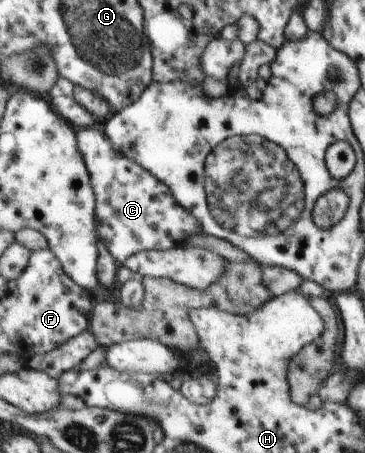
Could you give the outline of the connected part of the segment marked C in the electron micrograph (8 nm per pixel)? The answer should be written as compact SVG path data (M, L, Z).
M101 125L77 129L78 143L96 192L98 238L119 264L141 251L184 246L188 237L204 234L199 220L178 204L171 189L136 160L115 150Z

